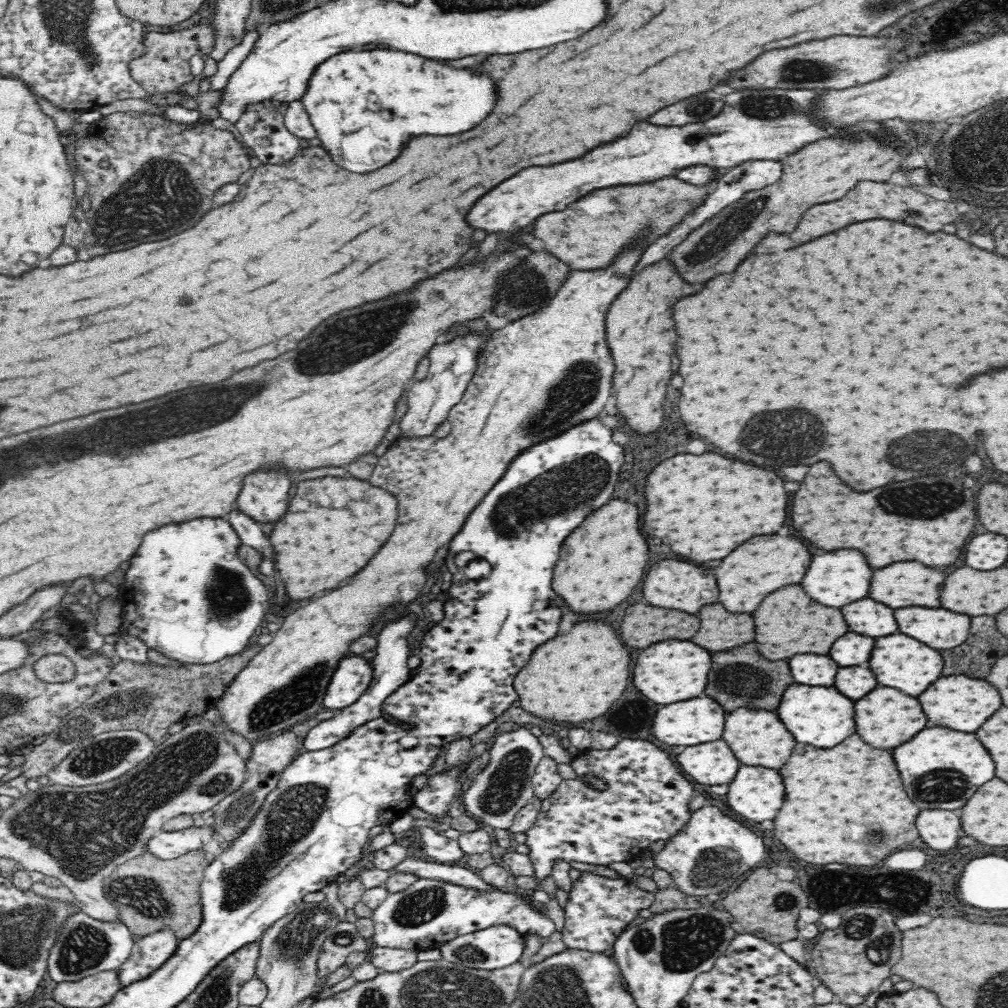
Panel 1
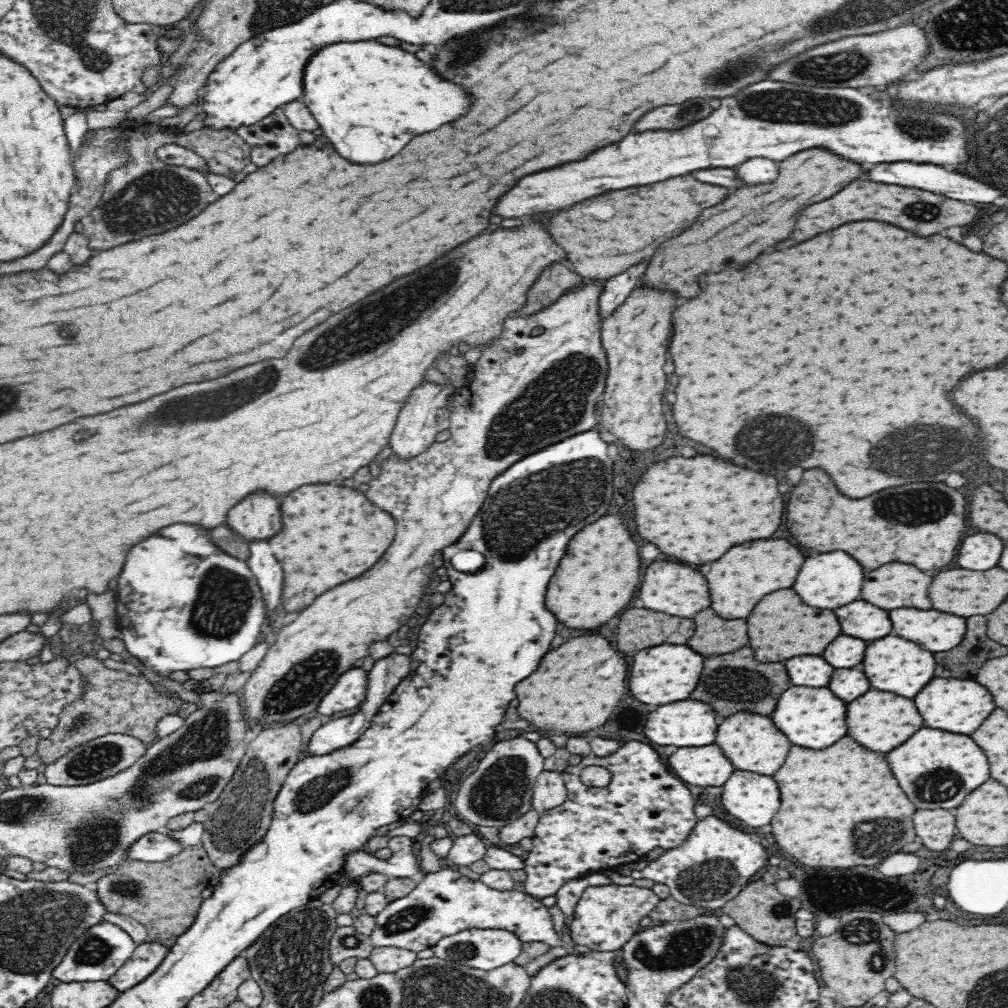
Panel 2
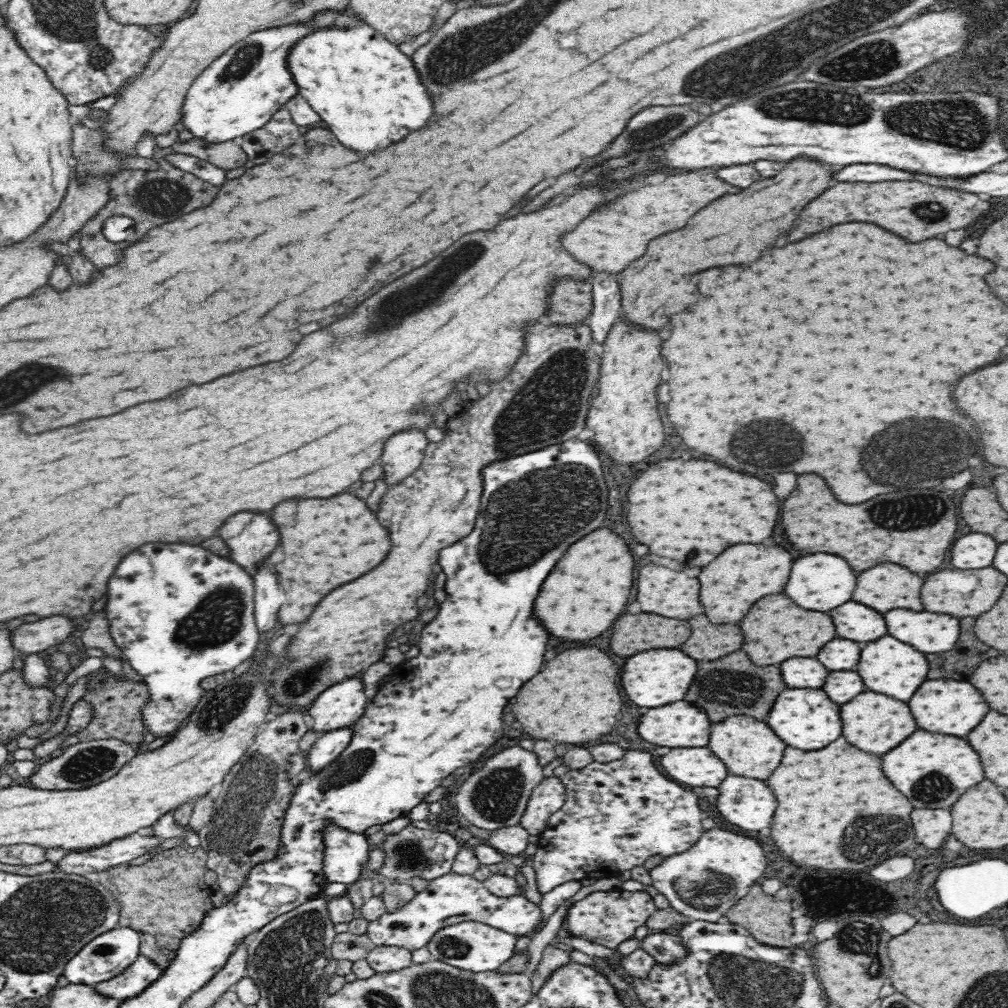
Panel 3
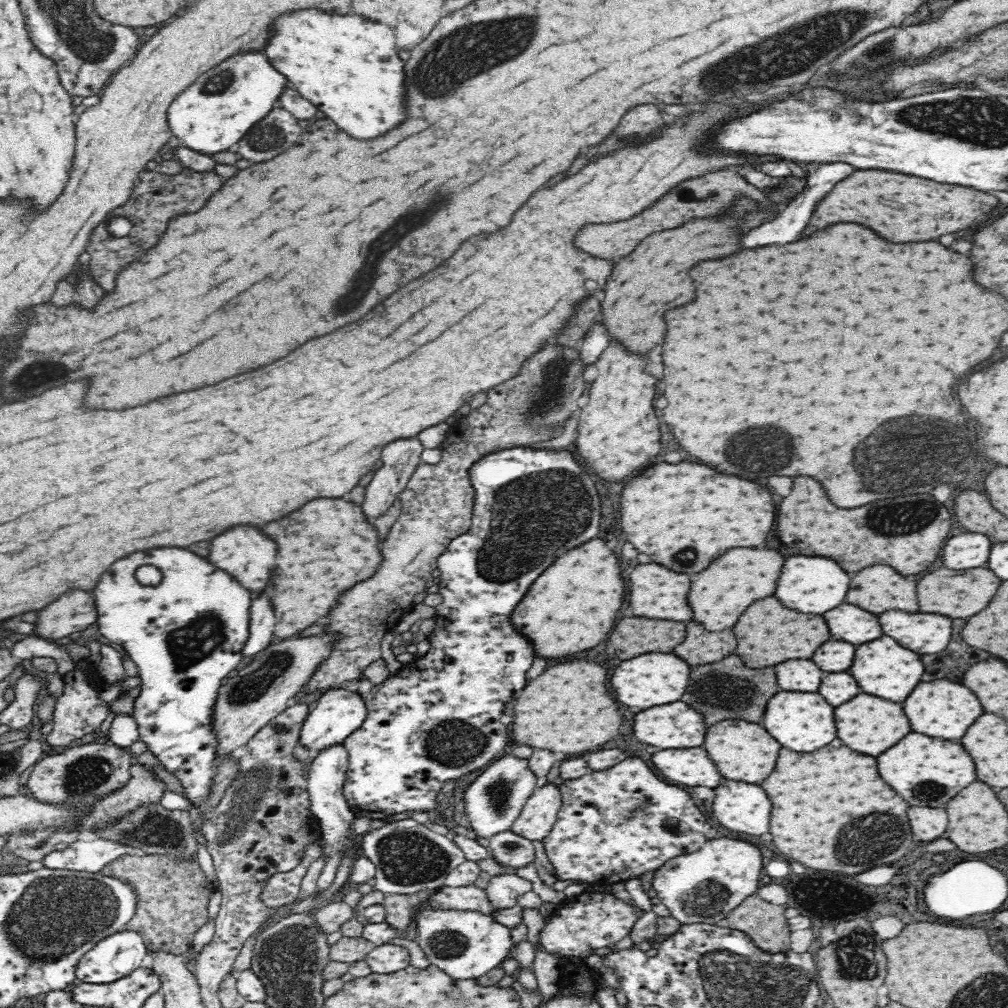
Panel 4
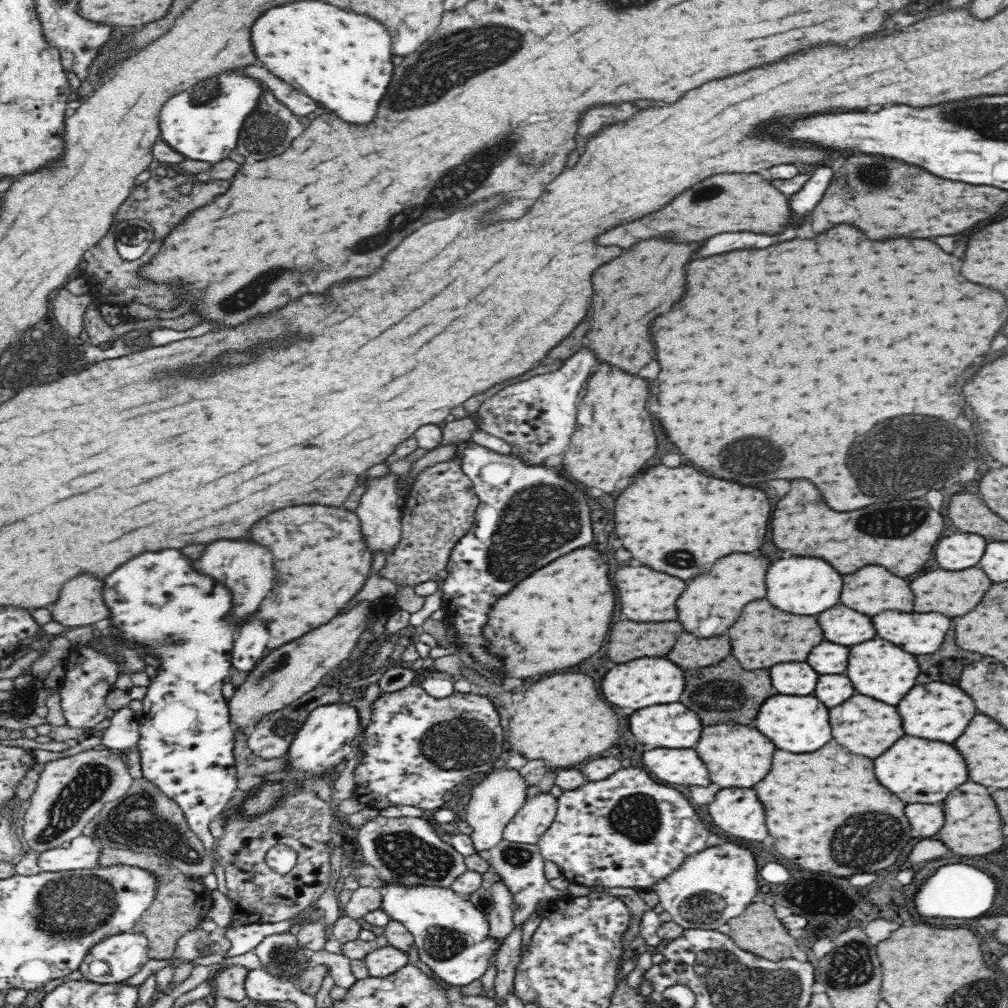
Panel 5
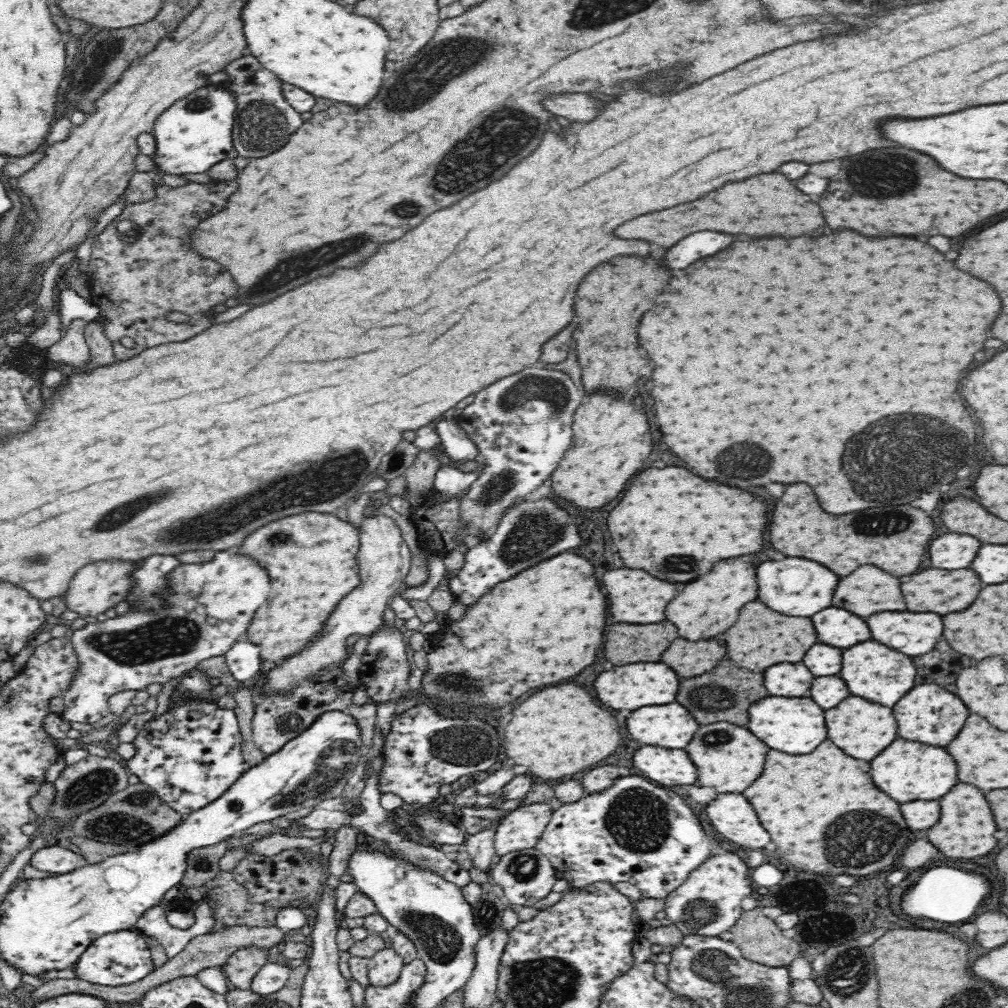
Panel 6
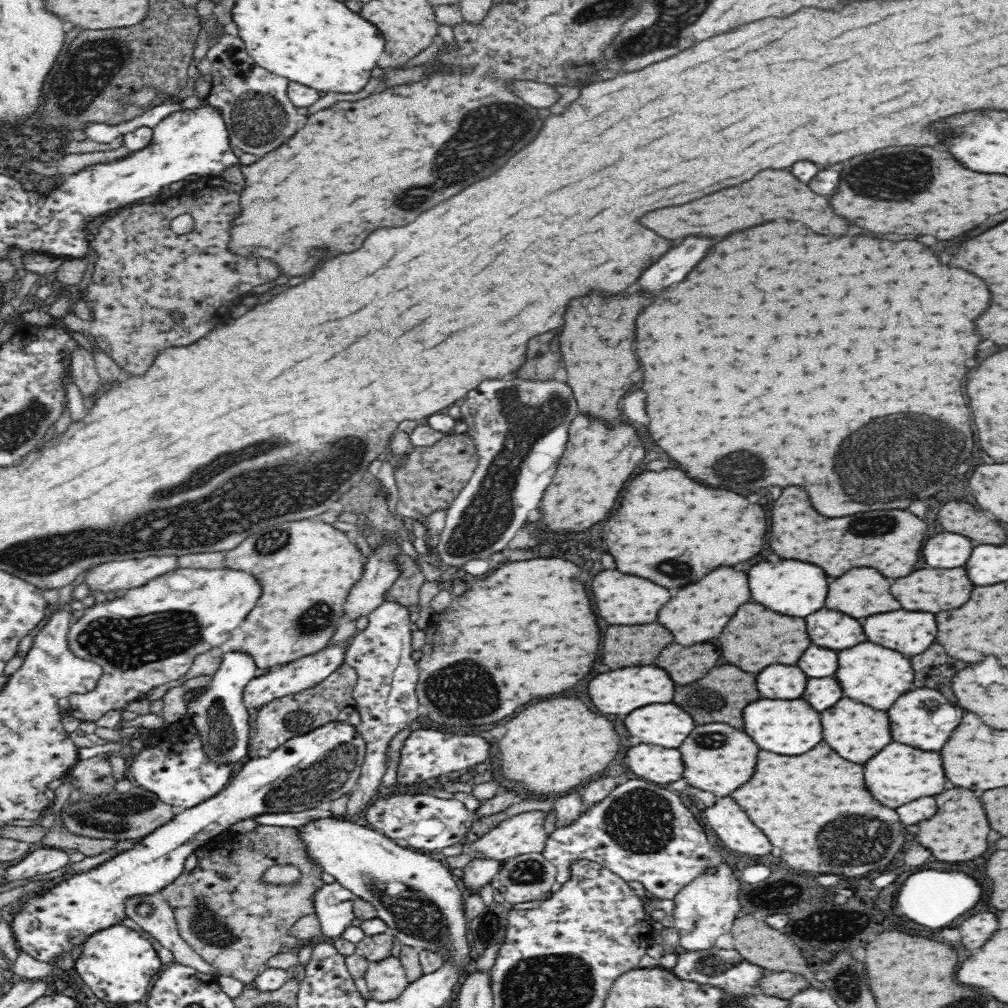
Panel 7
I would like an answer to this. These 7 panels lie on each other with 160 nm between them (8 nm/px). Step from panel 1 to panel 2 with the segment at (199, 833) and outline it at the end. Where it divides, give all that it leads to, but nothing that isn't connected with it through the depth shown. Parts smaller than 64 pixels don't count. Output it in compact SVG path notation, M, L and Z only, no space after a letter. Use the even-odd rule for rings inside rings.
M165 831L145 834L129 848L127 856L144 862L162 862L180 854L186 844Z

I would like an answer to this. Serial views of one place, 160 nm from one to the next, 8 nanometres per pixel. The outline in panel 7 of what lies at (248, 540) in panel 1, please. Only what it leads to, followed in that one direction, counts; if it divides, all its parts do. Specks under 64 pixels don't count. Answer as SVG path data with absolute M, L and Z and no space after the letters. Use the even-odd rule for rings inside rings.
M245 652L224 653L220 668L213 676L212 683L207 686L205 693L187 706L187 716L202 737L204 751L210 760L216 763L232 763L249 757L251 749L248 742L250 734L249 710L242 705L242 692L245 686L260 675L260 669L254 659Z

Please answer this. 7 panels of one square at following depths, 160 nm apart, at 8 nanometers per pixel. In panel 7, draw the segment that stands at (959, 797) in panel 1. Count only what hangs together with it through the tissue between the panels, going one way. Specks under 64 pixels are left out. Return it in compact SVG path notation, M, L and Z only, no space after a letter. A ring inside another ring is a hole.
M890 742L884 750L880 750L874 758L870 758L870 762L866 762L864 766L866 766L864 778L866 778L866 786L870 794L878 802L890 808L898 808L922 796L936 796L944 790L944 784L946 784L940 754L918 750L912 746L902 746L898 742Z

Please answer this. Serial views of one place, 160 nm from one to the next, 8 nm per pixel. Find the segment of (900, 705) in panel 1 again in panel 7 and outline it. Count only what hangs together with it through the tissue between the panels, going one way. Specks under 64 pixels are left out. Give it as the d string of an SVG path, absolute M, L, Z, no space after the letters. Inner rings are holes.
M842 698L836 702L830 710L822 712L822 726L824 726L824 740L846 760L864 764L868 762L878 750L882 750L886 744L892 742L890 736L890 722L888 714L882 710L874 710L870 706L864 706L860 702L854 702L850 698Z

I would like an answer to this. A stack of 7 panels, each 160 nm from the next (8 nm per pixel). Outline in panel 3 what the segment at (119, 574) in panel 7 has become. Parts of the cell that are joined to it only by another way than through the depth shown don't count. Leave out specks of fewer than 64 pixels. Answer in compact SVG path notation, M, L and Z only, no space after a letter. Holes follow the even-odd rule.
M64 616L42 618L38 622L16 628L11 634L11 645L14 652L23 656L50 652L64 642L70 632L82 626L82 622Z

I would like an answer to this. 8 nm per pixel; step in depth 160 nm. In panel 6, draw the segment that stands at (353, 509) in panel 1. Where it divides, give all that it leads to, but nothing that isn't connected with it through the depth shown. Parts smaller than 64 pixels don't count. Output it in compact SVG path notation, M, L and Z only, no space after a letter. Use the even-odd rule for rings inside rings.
M296 514L274 520L252 532L240 554L256 558L270 572L272 594L252 618L246 640L258 644L263 665L274 664L300 652L322 632L338 602L358 586L358 528L330 514Z

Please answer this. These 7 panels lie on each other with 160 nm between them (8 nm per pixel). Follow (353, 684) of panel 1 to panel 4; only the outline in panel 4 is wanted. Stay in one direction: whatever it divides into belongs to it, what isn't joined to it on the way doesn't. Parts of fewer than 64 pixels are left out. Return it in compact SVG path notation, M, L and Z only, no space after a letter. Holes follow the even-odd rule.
M339 686L324 690L311 700L311 707L300 731L302 746L322 751L343 744L367 717L366 703L358 691L349 691Z

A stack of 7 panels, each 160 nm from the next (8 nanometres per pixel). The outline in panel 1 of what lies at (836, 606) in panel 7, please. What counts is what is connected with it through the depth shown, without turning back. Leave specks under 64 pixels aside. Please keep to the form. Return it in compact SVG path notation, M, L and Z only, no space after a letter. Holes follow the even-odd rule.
M894 562L892 566L874 570L874 578L870 584L870 598L890 606L890 608L902 608L902 606L940 606L940 590L946 576L936 570L928 568L920 562Z

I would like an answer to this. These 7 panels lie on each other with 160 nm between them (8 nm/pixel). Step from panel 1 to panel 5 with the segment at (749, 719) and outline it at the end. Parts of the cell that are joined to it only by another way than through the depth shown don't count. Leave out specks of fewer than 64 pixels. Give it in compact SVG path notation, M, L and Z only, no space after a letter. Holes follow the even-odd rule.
M718 724L718 726L708 726L702 730L702 738L696 750L700 758L704 760L704 764L708 766L710 780L714 784L718 784L720 788L730 788L730 786L752 788L770 772L774 744L756 728L748 728L740 724L732 724L732 726Z

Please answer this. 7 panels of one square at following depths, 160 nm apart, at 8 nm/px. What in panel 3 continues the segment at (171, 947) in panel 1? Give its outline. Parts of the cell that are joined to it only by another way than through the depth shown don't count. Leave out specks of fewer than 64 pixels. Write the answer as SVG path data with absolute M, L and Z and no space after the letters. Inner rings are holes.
M138 954L134 962L111 979L97 982L93 987L106 996L111 996L119 1002L140 994L146 986L160 978L163 968L160 968L151 958Z

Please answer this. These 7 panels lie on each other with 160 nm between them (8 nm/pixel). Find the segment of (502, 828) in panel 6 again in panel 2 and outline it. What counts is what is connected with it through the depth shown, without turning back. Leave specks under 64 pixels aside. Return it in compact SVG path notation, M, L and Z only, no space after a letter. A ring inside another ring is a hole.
M544 770L533 789L532 807L540 814L554 810L567 800L566 793L562 774Z

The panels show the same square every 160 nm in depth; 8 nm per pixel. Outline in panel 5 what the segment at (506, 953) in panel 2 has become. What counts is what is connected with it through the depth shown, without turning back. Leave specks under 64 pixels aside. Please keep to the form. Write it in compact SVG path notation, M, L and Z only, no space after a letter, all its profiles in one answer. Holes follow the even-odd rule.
M390 884L378 890L382 894L381 908L413 934L419 959L436 972L436 976L445 984L466 986L479 980L494 962L502 942L489 935L486 913L478 910L468 897L453 892L449 887L405 888Z

